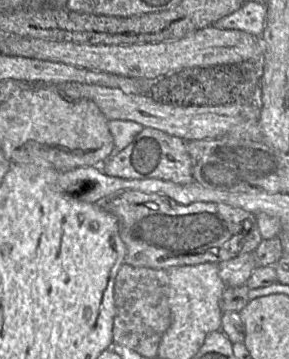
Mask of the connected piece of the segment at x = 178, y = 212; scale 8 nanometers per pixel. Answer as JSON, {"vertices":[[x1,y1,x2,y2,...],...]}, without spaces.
{"vertices":[[125,190,110,196,102,206,118,219,120,237,127,247,125,262,134,267,167,270,171,267,221,263,253,253,263,240,256,215,224,203,177,203,172,198]]}

